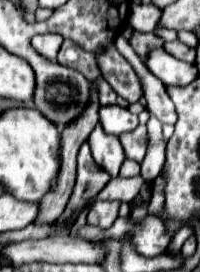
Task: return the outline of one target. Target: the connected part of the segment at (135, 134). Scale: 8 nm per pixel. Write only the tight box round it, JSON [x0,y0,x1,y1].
[120,126,150,162]

